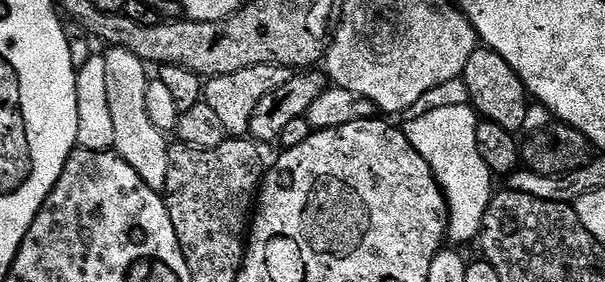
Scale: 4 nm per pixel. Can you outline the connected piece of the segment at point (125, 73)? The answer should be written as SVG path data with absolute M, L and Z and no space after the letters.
M108 48L103 58L106 62L106 99L110 102L110 114L114 121L114 151L136 171L146 186L163 193L170 140L158 130L158 126L154 126L154 122L150 122L150 114L146 114L149 65L130 54L130 50L121 48Z

